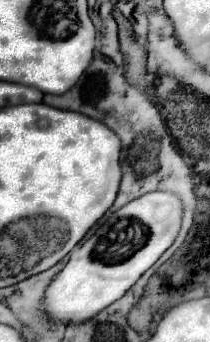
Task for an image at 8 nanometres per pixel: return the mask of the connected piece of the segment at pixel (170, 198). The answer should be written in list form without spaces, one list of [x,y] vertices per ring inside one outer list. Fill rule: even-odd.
[[[149,192],[141,198],[131,200],[121,210],[113,212],[105,224],[101,224],[93,236],[89,236],[79,248],[69,254],[65,268],[51,280],[43,296],[43,314],[51,322],[61,324],[83,324],[97,316],[103,308],[123,298],[125,292],[149,270],[161,254],[173,244],[181,228],[181,200],[171,192]],[[121,222],[137,222],[139,232],[133,232],[127,242],[125,228]]]

